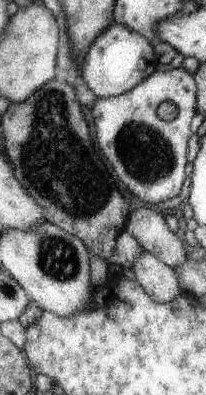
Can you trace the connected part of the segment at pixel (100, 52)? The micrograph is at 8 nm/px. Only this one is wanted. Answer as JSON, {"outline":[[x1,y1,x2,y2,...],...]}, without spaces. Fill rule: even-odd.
{"outline":[[113,21,88,47,79,73,97,98,106,98,133,89,156,70,158,62,154,47,145,36]]}

